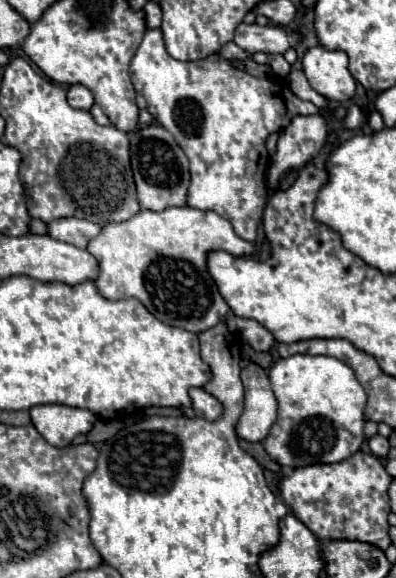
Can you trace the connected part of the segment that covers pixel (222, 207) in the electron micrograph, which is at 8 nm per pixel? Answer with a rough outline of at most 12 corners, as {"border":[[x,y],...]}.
{"border":[[160,28],[130,62],[190,160],[188,206],[256,242],[266,138],[318,114],[216,54],[180,62]]}

